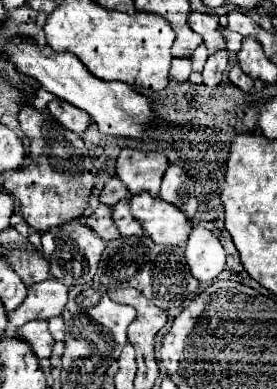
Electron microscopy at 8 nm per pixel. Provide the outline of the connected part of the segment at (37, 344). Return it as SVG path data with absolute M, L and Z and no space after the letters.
M27 322L23 326L17 328L17 338L27 342L31 352L41 360L41 358L49 358L51 348L55 344L55 340L51 340L51 334L47 330L45 322Z

